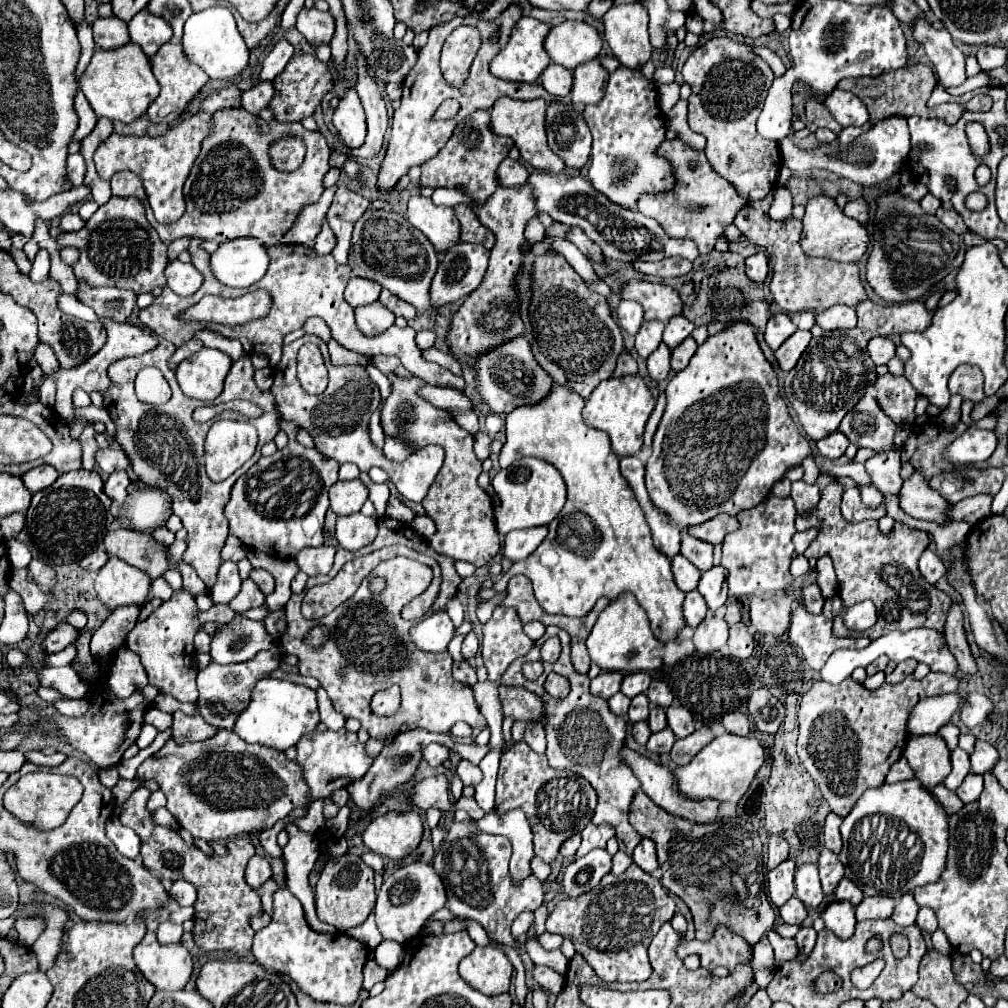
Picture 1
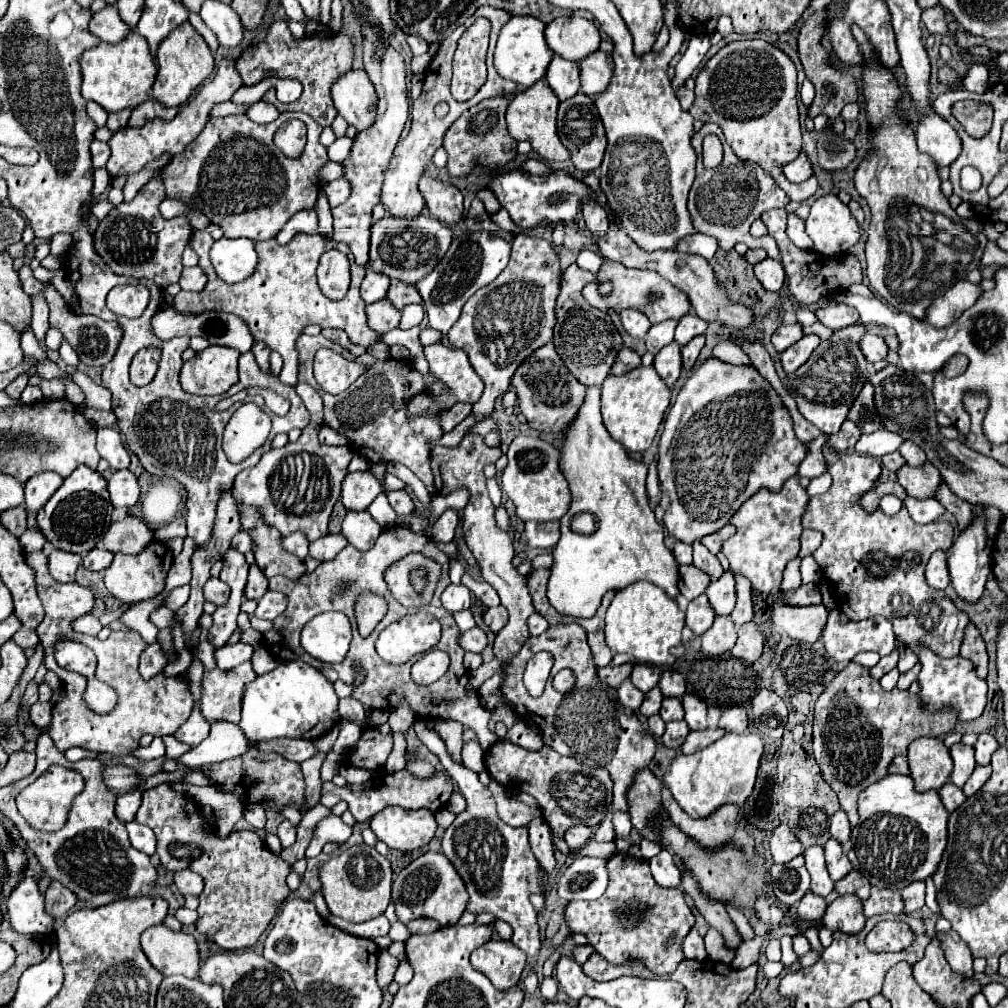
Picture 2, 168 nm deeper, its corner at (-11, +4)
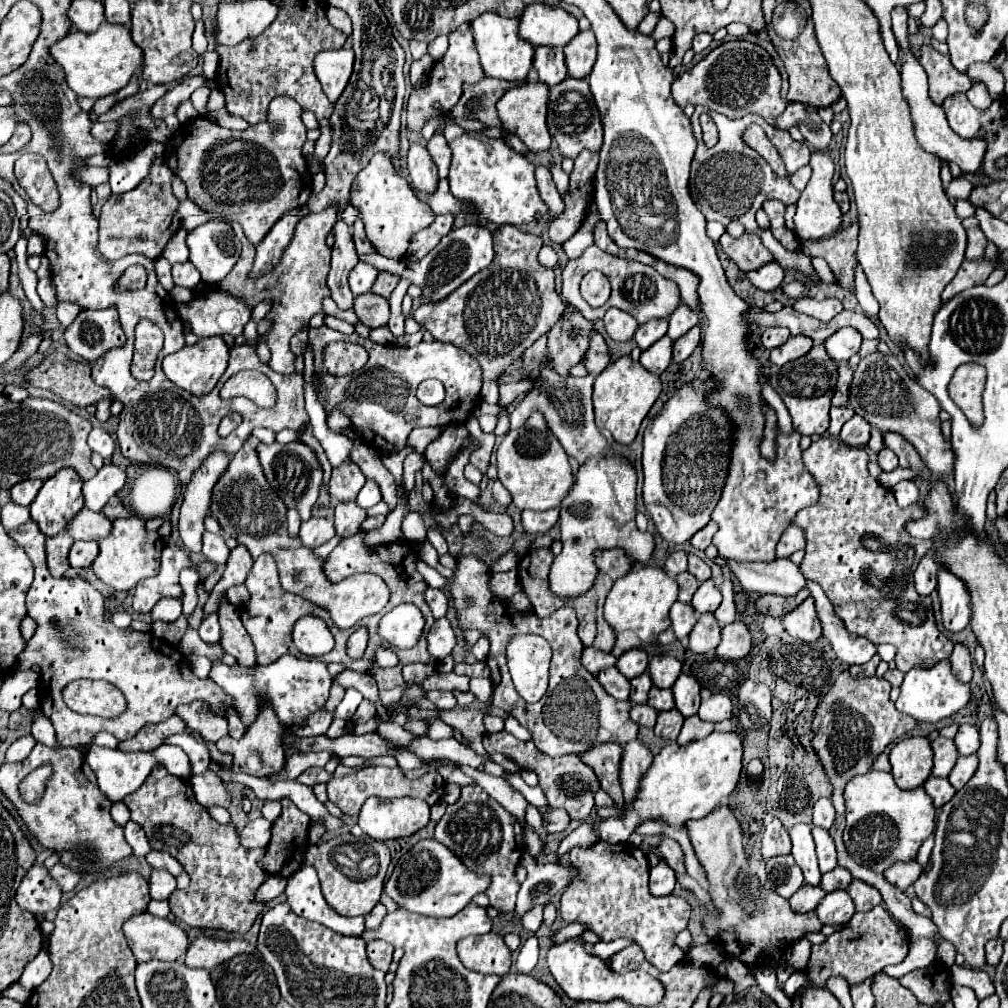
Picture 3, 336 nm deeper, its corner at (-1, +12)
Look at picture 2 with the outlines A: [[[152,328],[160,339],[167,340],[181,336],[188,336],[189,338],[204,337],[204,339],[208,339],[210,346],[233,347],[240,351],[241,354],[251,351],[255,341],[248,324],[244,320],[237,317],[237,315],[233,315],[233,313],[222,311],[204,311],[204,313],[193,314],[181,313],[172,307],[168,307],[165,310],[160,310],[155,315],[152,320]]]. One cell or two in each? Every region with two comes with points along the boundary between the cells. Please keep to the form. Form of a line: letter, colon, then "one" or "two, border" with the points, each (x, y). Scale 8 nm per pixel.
A: one

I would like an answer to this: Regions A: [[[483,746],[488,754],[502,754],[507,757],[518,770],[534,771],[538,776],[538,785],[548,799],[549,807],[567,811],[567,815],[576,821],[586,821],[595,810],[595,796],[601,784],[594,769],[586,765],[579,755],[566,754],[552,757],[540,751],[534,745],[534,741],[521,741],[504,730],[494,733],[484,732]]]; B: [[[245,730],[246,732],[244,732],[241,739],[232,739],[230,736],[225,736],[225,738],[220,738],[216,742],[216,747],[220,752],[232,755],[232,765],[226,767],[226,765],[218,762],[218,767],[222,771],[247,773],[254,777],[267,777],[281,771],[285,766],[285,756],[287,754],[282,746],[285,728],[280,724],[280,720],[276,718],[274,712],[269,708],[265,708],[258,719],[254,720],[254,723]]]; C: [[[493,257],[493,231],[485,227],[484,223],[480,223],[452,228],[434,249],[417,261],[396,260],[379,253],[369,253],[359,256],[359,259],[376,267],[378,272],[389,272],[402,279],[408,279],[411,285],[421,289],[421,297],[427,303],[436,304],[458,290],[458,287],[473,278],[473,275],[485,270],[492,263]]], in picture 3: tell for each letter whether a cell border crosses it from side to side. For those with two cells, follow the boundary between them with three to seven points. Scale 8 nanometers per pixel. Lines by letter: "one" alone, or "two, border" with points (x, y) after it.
A: one
B: one
C: one

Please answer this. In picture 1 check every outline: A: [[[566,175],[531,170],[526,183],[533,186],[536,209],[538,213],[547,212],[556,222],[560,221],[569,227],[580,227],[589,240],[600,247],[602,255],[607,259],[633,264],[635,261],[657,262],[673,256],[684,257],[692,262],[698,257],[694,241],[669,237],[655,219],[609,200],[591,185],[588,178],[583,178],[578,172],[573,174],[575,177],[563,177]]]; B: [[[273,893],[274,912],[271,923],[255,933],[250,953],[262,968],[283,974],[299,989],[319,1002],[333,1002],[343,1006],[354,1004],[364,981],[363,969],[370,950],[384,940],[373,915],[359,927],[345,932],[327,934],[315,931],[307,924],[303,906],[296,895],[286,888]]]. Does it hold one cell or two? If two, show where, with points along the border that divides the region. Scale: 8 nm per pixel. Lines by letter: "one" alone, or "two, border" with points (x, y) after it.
A: one
B: two, border (344, 933), (360, 940), (369, 950)

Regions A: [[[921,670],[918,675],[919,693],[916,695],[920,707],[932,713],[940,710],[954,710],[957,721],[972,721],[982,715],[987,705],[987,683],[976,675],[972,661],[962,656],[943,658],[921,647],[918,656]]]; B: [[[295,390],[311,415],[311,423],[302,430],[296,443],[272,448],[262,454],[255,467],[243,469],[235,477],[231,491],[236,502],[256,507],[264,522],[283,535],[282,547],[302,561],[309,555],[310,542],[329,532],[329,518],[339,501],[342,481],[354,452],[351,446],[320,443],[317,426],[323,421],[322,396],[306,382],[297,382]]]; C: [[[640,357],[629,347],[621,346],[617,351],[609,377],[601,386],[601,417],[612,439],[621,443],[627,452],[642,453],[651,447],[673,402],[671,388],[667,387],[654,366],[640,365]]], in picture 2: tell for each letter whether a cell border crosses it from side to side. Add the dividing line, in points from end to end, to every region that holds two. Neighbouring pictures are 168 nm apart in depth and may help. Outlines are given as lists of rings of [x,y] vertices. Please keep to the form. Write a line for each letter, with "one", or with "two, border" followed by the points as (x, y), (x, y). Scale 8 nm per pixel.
A: one
B: two, border (283, 537), (298, 529), (310, 541)
C: two, border (640, 365), (622, 374), (609, 375)

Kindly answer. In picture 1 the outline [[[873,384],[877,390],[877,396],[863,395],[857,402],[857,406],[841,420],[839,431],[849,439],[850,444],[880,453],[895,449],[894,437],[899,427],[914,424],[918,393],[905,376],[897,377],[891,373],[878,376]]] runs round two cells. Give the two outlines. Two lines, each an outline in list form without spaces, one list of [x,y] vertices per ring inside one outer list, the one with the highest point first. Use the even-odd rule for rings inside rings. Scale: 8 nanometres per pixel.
[[[891,373],[878,376],[878,379],[873,382],[874,388],[877,390],[877,402],[885,415],[891,418],[898,427],[905,427],[914,424],[914,412],[916,407],[917,391],[913,388],[913,384],[905,378],[905,376],[895,376]]]
[[[865,394],[857,406],[843,420],[839,431],[843,432],[850,444],[858,448],[868,448],[876,453],[894,450],[897,424],[881,409],[877,398]]]

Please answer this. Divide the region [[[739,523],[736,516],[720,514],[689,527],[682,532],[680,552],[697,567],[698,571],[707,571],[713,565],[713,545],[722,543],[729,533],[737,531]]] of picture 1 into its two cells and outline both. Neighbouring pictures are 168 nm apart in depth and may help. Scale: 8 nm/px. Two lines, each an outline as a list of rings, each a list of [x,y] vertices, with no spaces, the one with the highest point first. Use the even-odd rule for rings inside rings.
[[[720,514],[705,523],[689,527],[686,532],[696,539],[716,545],[722,543],[727,534],[737,531],[738,527],[736,516]]]
[[[682,532],[680,552],[697,567],[698,571],[707,571],[713,565],[713,544],[696,539],[693,536]]]

